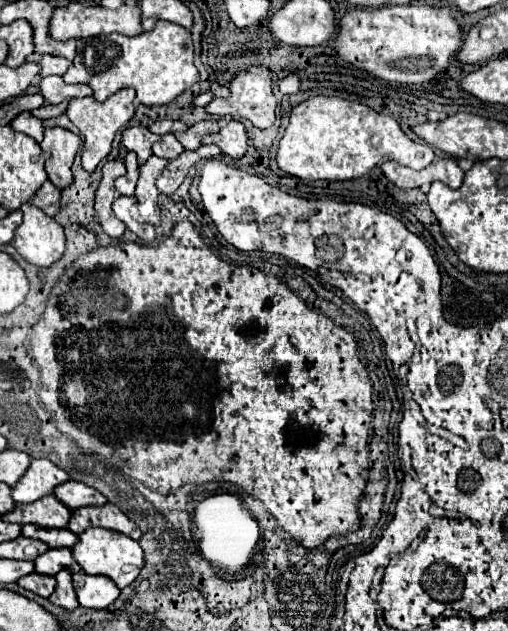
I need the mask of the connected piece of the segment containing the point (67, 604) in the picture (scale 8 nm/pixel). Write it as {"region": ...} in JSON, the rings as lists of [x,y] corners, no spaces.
{"region":[[[61,570],[55,574],[55,580],[57,580],[57,586],[55,586],[55,592],[49,596],[49,600],[57,606],[63,606],[67,610],[73,610],[79,606],[77,602],[77,596],[75,596],[75,590],[73,590],[73,580],[71,580],[71,572],[67,570]]]}

